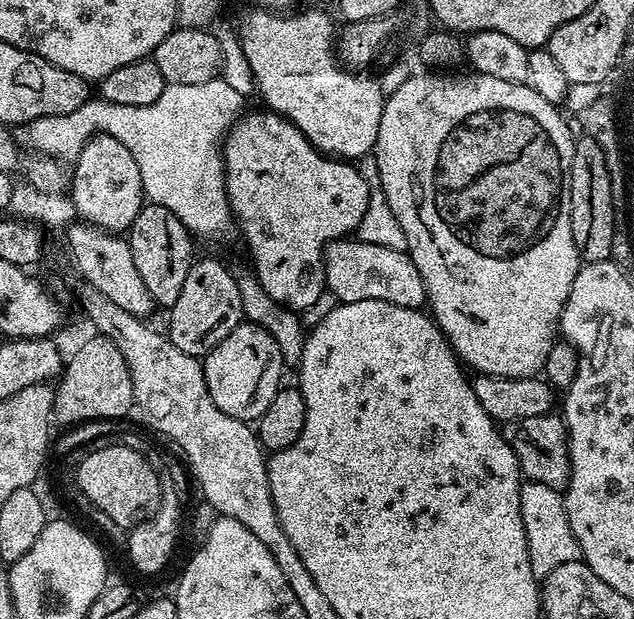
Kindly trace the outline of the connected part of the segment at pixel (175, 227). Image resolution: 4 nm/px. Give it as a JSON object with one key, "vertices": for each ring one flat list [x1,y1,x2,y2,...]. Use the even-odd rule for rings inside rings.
{"vertices":[[145,204,126,231,126,240,130,255,134,255,134,267,138,267,138,275,142,275,142,283,146,283,146,291,150,291,153,302,163,307,178,303,182,283,186,283,186,271,190,271,194,260,194,238,178,215,161,205]]}

